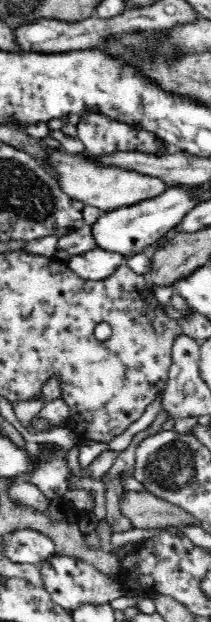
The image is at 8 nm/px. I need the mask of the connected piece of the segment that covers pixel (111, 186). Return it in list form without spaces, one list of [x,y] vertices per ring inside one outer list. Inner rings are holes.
[[[53,151],[53,161],[57,166],[59,174],[59,182],[61,182],[62,190],[64,190],[71,198],[77,199],[86,204],[96,206],[104,212],[120,209],[122,206],[131,206],[140,201],[149,198],[155,198],[164,194],[169,187],[166,182],[157,177],[148,177],[137,174],[136,172],[127,172],[120,168],[99,168],[93,166],[85,160],[79,160],[72,154],[65,151]]]

